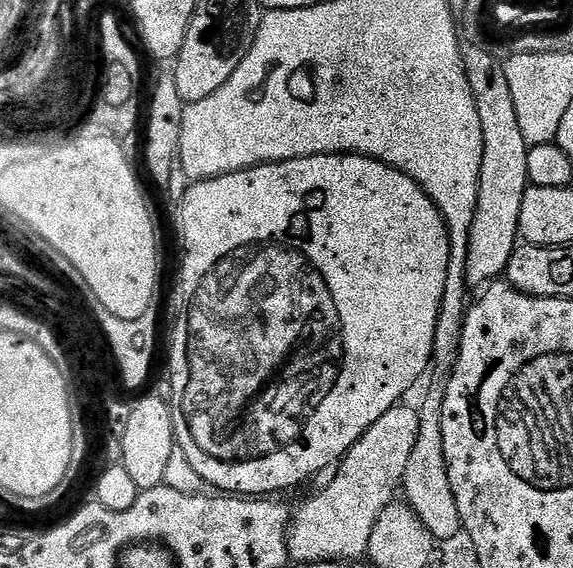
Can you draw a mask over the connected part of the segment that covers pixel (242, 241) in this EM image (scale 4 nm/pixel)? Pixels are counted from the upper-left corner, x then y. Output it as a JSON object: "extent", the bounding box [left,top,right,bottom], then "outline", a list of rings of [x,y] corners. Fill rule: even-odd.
{"extent":[169,155,451,497],"outline":[[[314,155],[314,156],[313,156],[313,157],[301,157],[301,158],[300,158],[300,159],[290,159],[290,160],[289,160],[289,161],[277,161],[277,162],[276,162],[276,163],[258,163],[258,164],[257,164],[257,165],[256,165],[256,166],[255,166],[255,167],[246,167],[246,168],[245,168],[245,169],[241,169],[241,170],[240,170],[240,171],[234,171],[234,172],[233,172],[233,173],[229,173],[229,174],[228,174],[228,175],[218,175],[218,176],[217,176],[217,177],[213,177],[213,178],[212,178],[212,179],[201,179],[201,180],[198,180],[198,181],[195,181],[195,182],[192,182],[192,183],[191,183],[191,184],[190,184],[190,186],[191,186],[191,188],[189,188],[189,189],[188,189],[188,191],[187,191],[187,192],[185,192],[185,193],[184,193],[184,195],[183,195],[183,200],[181,200],[181,201],[180,201],[180,203],[179,203],[179,239],[180,239],[180,241],[181,241],[181,242],[183,242],[183,264],[181,264],[181,265],[180,265],[180,267],[179,267],[179,303],[180,303],[180,307],[179,307],[179,316],[177,316],[177,317],[176,317],[176,319],[175,319],[175,328],[173,328],[173,329],[172,329],[172,331],[171,331],[171,373],[169,373],[169,380],[170,380],[170,383],[171,383],[171,398],[170,398],[170,400],[169,400],[169,402],[170,402],[170,404],[171,404],[171,416],[172,416],[172,417],[173,417],[173,429],[174,429],[174,430],[175,430],[175,442],[176,442],[176,444],[177,444],[177,445],[178,445],[178,446],[179,446],[179,447],[180,447],[180,449],[182,449],[182,450],[183,450],[183,451],[184,451],[184,453],[185,453],[185,457],[187,457],[187,458],[188,458],[188,461],[189,461],[189,463],[190,463],[190,464],[191,464],[191,466],[192,466],[192,467],[193,467],[193,469],[195,469],[195,470],[196,470],[196,471],[197,471],[197,473],[198,473],[198,474],[199,474],[199,475],[200,475],[200,477],[201,477],[201,478],[202,478],[202,479],[203,479],[203,481],[204,481],[204,484],[206,484],[206,486],[207,486],[207,487],[208,487],[208,488],[211,488],[211,487],[216,487],[216,489],[215,489],[215,488],[211,488],[211,489],[214,489],[214,490],[215,490],[215,491],[216,491],[216,492],[219,492],[219,493],[234,493],[234,494],[235,494],[235,495],[236,495],[236,496],[239,496],[239,497],[271,497],[271,496],[274,496],[274,495],[275,495],[275,494],[276,494],[276,493],[275,493],[275,492],[274,492],[274,491],[287,491],[287,490],[289,490],[289,489],[290,489],[290,487],[299,487],[299,486],[301,486],[301,485],[302,485],[302,483],[303,483],[303,482],[305,482],[305,484],[306,484],[306,483],[307,483],[307,482],[308,482],[308,481],[311,481],[311,480],[312,480],[312,479],[313,479],[313,478],[314,478],[314,476],[315,476],[315,474],[317,474],[317,473],[318,473],[318,471],[319,471],[319,470],[321,470],[321,469],[322,469],[322,468],[324,468],[324,466],[325,466],[325,465],[333,465],[333,464],[334,464],[334,463],[339,463],[339,461],[340,461],[340,460],[341,460],[341,459],[342,459],[342,457],[343,457],[343,455],[344,455],[344,454],[346,454],[346,452],[347,452],[347,451],[348,451],[348,450],[349,450],[349,449],[350,449],[350,447],[351,447],[351,446],[353,446],[353,444],[354,444],[354,443],[355,443],[355,442],[356,442],[356,441],[358,441],[358,439],[359,439],[359,438],[361,438],[361,437],[362,437],[362,435],[363,435],[363,434],[365,434],[365,432],[366,432],[366,431],[367,431],[367,430],[368,430],[368,429],[369,429],[369,427],[370,427],[370,426],[371,426],[371,425],[373,425],[373,423],[374,423],[374,422],[375,422],[375,421],[377,421],[377,419],[378,419],[378,418],[379,418],[379,417],[382,417],[382,416],[384,416],[384,414],[385,414],[385,413],[387,413],[387,412],[388,412],[388,411],[389,411],[389,409],[390,409],[390,408],[391,408],[391,407],[392,407],[392,406],[394,406],[394,405],[395,405],[395,404],[398,404],[398,403],[399,403],[399,402],[400,402],[400,400],[402,400],[402,399],[403,399],[403,398],[404,398],[404,397],[402,397],[402,395],[403,395],[403,394],[405,394],[405,393],[406,393],[406,391],[407,391],[407,390],[409,390],[409,389],[410,389],[410,387],[411,387],[411,386],[413,386],[413,385],[414,385],[414,383],[415,383],[415,382],[417,382],[417,381],[418,381],[418,379],[419,379],[419,378],[421,378],[421,377],[422,377],[422,375],[423,375],[423,370],[425,370],[425,369],[426,369],[426,367],[427,367],[427,370],[428,370],[428,368],[430,368],[430,367],[431,367],[431,366],[432,366],[432,363],[433,363],[433,356],[434,356],[434,354],[435,354],[435,334],[436,334],[436,333],[437,333],[437,317],[438,317],[438,316],[439,316],[439,310],[440,310],[440,309],[441,309],[441,301],[442,301],[442,300],[443,300],[443,294],[444,294],[444,293],[445,293],[445,281],[446,281],[446,280],[447,280],[447,274],[448,274],[448,273],[449,273],[449,253],[450,253],[450,252],[451,252],[451,238],[450,238],[450,237],[449,237],[449,233],[448,233],[448,232],[447,232],[447,222],[445,222],[445,221],[444,221],[444,220],[443,220],[443,215],[442,215],[442,213],[441,213],[441,212],[439,212],[439,210],[438,210],[438,209],[437,209],[437,205],[433,205],[433,201],[432,201],[432,200],[431,200],[431,198],[429,198],[429,197],[428,197],[428,196],[427,196],[427,194],[426,194],[426,193],[425,193],[425,189],[424,189],[424,188],[423,188],[423,187],[422,187],[422,186],[421,186],[421,185],[417,185],[417,181],[413,181],[413,180],[412,180],[412,179],[410,179],[410,178],[409,178],[409,177],[408,177],[408,175],[406,175],[406,174],[405,174],[405,173],[401,173],[401,172],[400,172],[400,171],[398,171],[398,170],[397,170],[397,169],[393,169],[393,168],[392,168],[392,167],[390,167],[390,166],[389,166],[389,165],[385,165],[385,164],[384,164],[384,163],[382,163],[382,162],[381,162],[381,161],[377,161],[377,160],[376,160],[376,159],[370,159],[370,158],[369,158],[369,157],[368,157],[368,155]]]}

